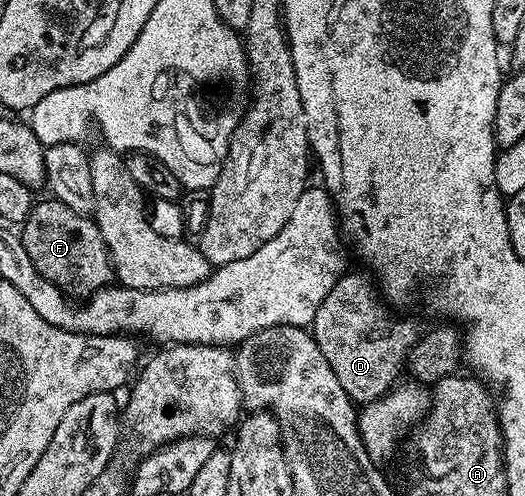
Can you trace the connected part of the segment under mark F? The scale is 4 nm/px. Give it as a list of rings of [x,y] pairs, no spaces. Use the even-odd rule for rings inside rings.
[[[47,200],[33,204],[30,215],[22,222],[24,230],[19,231],[18,238],[42,277],[59,287],[69,285],[78,299],[88,299],[95,290],[108,287],[114,277],[106,243],[91,216],[70,211],[61,201]]]

